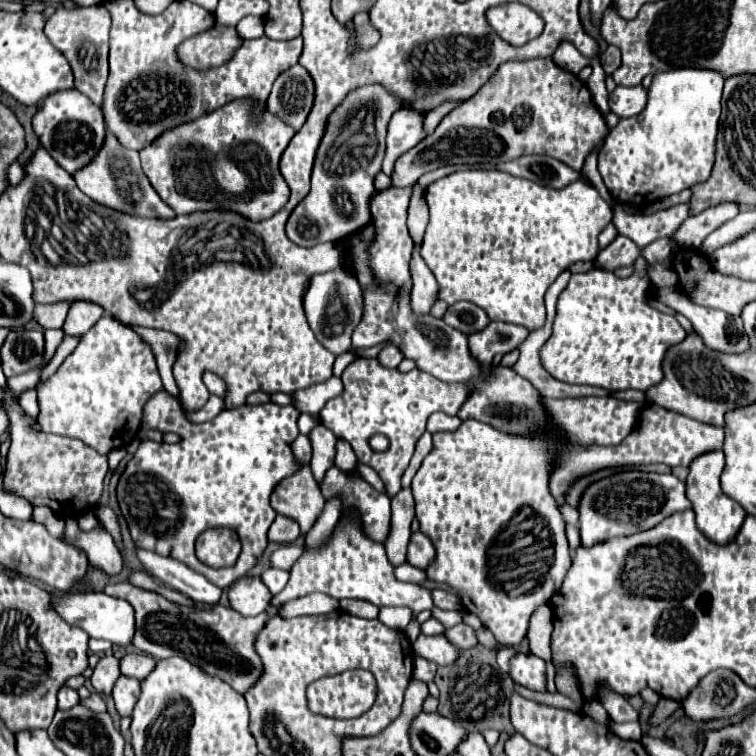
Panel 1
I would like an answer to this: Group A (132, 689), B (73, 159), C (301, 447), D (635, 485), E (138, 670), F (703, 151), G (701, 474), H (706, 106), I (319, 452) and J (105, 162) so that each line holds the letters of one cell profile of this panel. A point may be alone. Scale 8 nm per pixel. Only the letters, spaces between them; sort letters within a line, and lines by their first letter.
A
B
C
D
E
F H
G
I
J

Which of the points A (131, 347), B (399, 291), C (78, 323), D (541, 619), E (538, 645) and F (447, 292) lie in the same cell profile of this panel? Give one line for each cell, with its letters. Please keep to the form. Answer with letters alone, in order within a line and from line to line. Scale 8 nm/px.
A
B
C
D E
F

